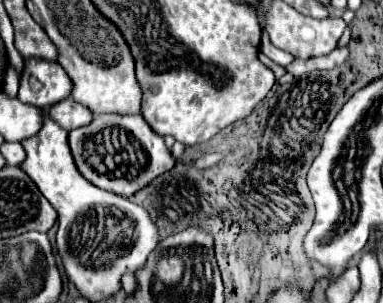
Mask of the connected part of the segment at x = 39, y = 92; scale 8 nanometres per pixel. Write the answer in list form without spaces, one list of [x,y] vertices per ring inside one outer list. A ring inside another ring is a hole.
[[[41,59],[25,61],[25,71],[19,87],[19,101],[35,105],[43,111],[71,95],[73,83],[59,63]]]

